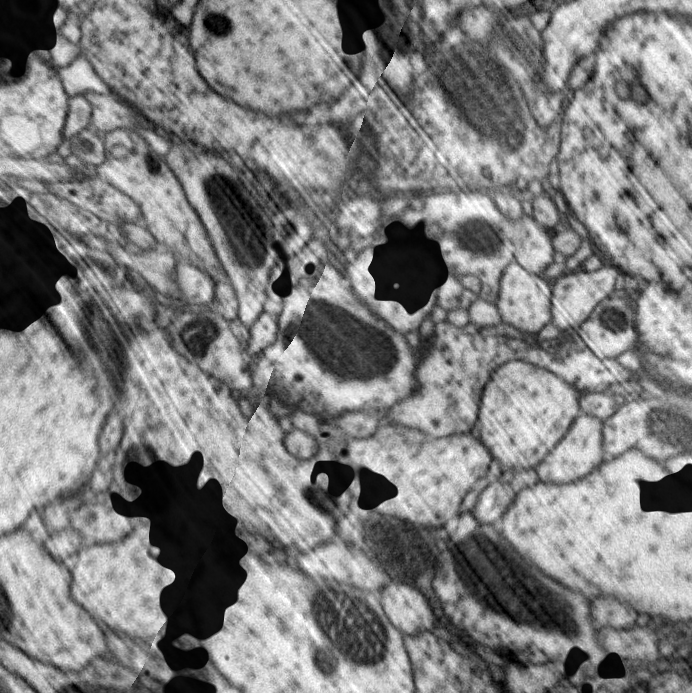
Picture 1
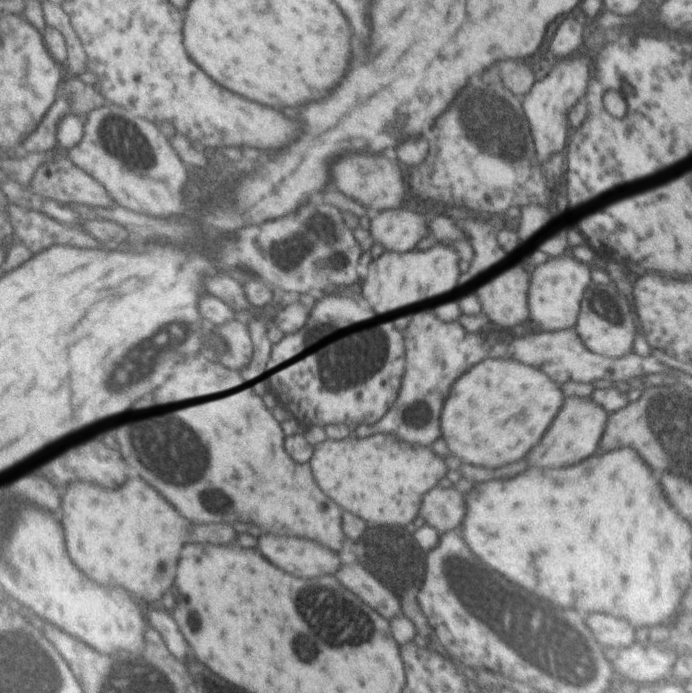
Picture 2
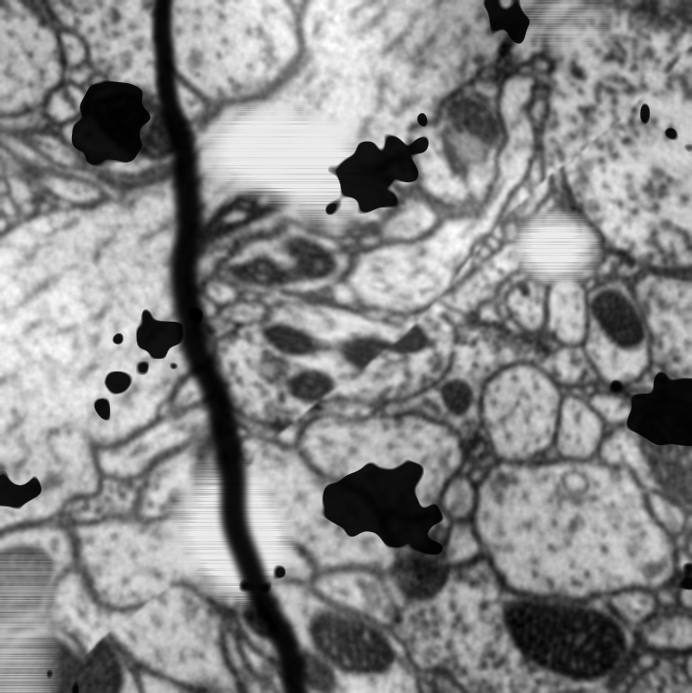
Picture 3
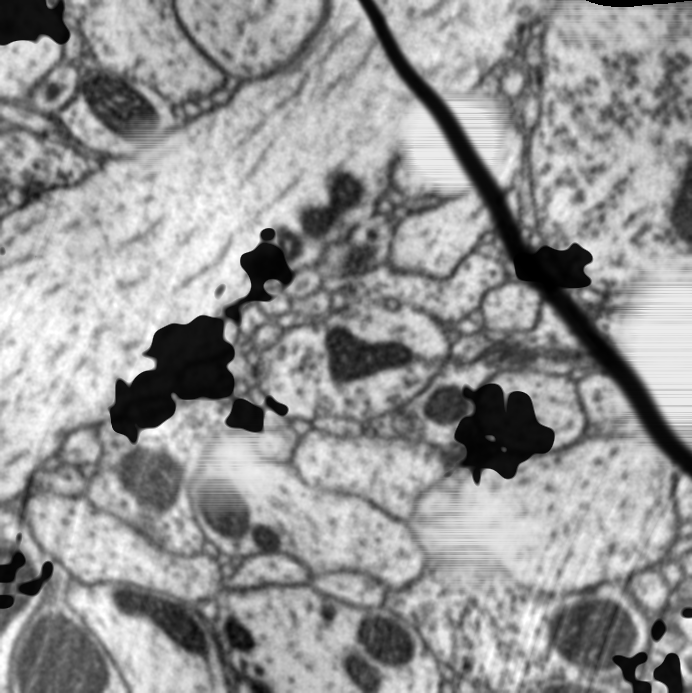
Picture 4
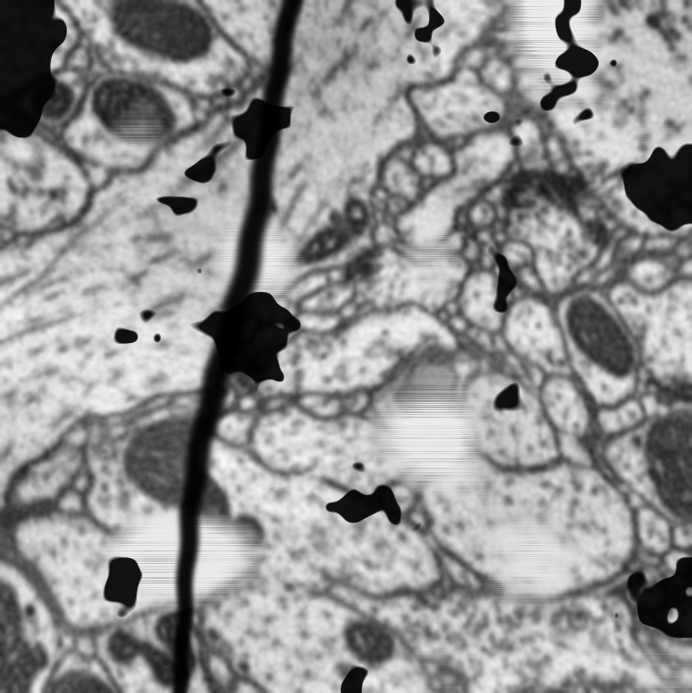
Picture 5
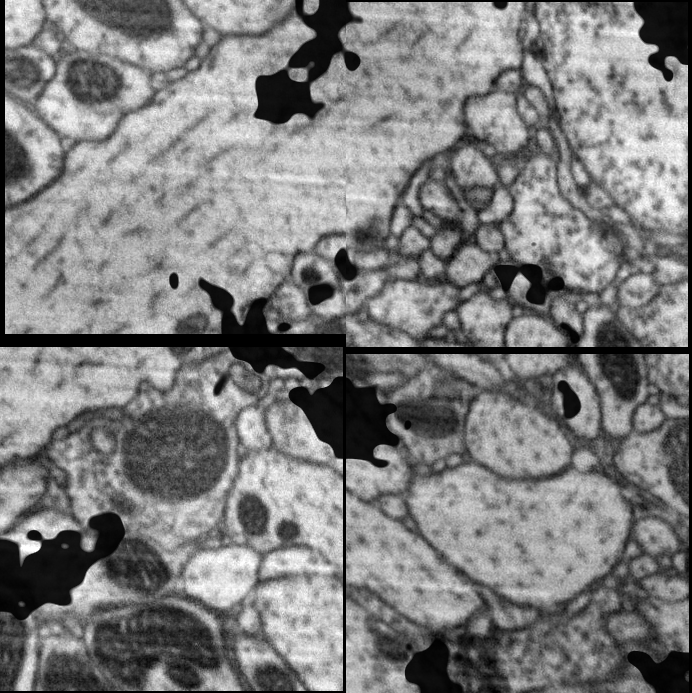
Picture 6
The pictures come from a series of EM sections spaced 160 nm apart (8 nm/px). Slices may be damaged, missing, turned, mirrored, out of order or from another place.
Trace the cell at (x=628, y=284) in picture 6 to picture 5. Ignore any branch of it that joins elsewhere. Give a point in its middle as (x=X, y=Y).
(x=652, y=274)

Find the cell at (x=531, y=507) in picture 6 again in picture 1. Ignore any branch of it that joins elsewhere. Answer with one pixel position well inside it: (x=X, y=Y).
(x=633, y=528)

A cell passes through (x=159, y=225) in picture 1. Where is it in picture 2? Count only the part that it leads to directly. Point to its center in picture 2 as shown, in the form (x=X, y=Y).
(x=128, y=155)

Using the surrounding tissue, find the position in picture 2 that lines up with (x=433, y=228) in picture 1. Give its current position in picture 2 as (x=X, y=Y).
(x=434, y=257)

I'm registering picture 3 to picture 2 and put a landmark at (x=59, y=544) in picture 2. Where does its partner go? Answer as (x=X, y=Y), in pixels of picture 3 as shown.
(x=90, y=571)

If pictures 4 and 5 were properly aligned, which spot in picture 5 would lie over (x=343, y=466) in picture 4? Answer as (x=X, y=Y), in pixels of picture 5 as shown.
(x=319, y=453)

